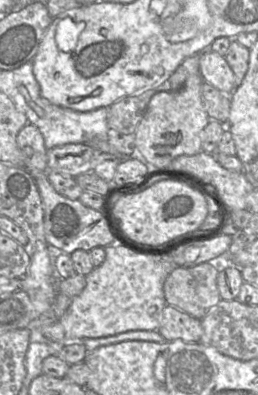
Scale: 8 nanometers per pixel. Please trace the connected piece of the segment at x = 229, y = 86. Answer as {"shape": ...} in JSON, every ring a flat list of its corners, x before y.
{"shape":[[210,49,199,54,199,73,203,80,223,93,235,89,235,75,225,57]]}

